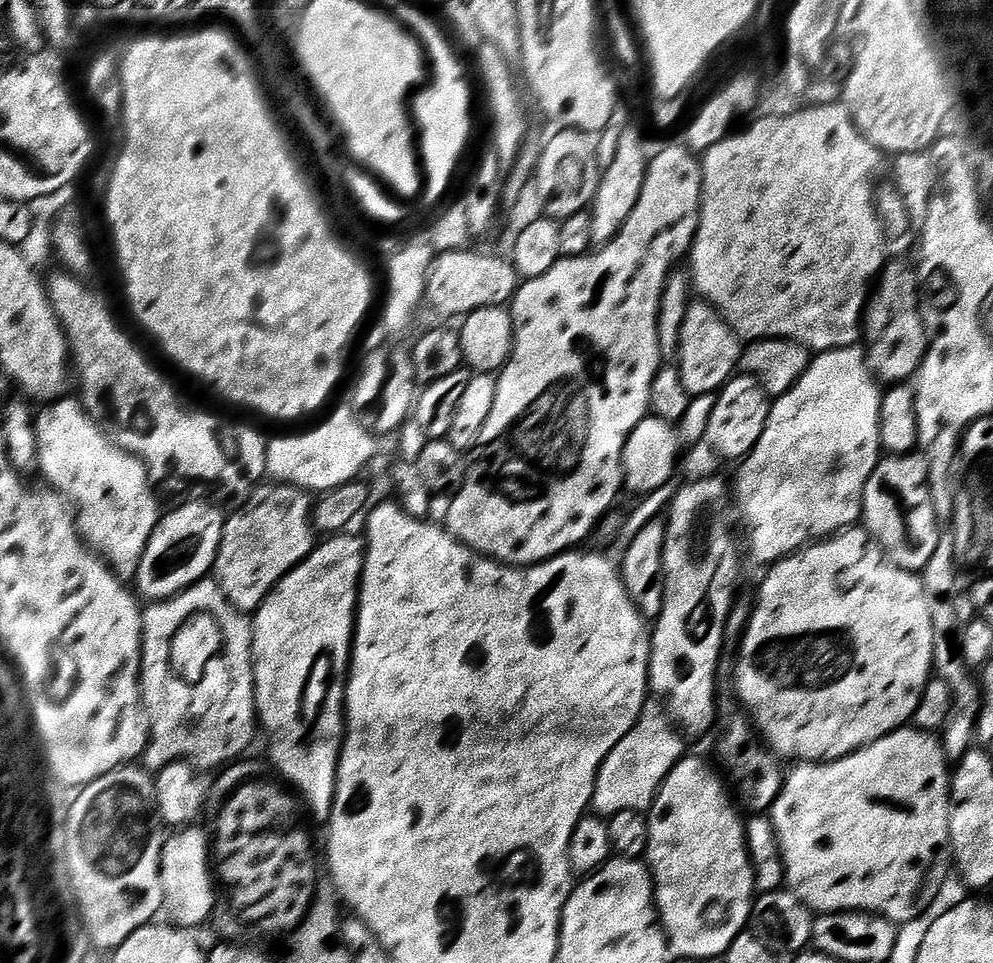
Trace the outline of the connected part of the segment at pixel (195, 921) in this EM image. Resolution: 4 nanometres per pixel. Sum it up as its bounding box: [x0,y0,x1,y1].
[160,826,218,930]

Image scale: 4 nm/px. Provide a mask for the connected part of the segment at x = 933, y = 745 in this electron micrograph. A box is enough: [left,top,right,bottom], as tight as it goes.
[770,726,954,926]

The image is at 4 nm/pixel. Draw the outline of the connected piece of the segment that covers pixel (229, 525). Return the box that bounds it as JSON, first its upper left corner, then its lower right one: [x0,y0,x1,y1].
[213,482,318,614]

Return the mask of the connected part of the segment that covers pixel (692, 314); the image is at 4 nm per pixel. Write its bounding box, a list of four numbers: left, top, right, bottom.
[678,302,742,397]

